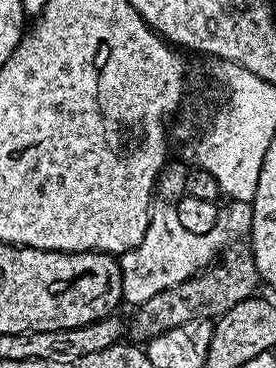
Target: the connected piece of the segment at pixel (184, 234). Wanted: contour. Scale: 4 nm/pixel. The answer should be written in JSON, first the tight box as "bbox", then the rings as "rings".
{"bbox":[119,159,253,306],"rings":[[[171,159],[166,162],[157,178],[151,212],[148,216],[146,235],[142,244],[119,255],[121,268],[123,301],[137,306],[166,289],[180,284],[200,273],[214,262],[230,244],[228,242],[251,231],[253,210],[251,203],[229,201],[227,207],[221,207],[216,217],[216,226],[208,233],[194,233],[183,227],[178,217],[178,196],[184,194],[185,180],[189,175],[185,164]]]}

